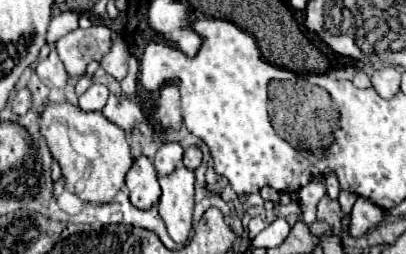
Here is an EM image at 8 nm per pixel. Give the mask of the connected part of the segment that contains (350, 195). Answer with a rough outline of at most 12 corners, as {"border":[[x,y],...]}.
{"border":[[340,192],[338,204],[342,208],[342,228],[350,222],[350,212],[356,202],[354,192]]}

